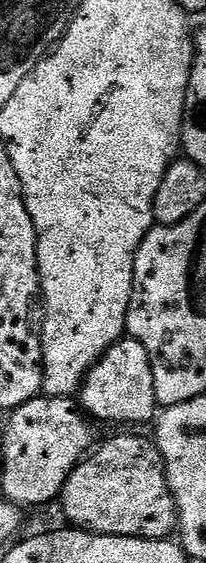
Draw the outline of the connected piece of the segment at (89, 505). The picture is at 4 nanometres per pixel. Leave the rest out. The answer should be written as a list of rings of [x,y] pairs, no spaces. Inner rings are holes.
[[[134,432],[122,433],[126,434],[99,445],[68,476],[60,495],[67,523],[92,534],[169,539],[178,530],[178,509],[158,443],[137,438]]]

